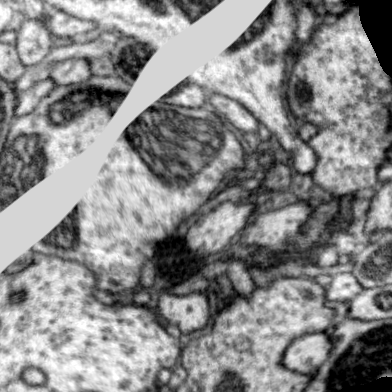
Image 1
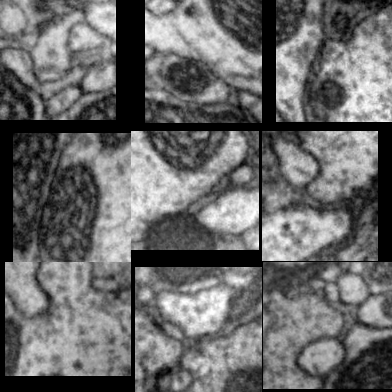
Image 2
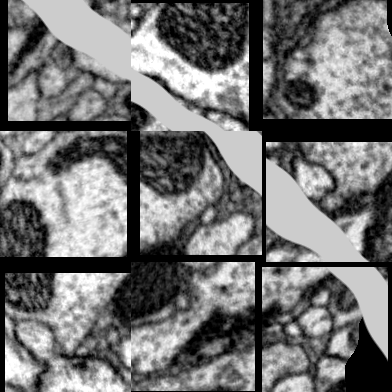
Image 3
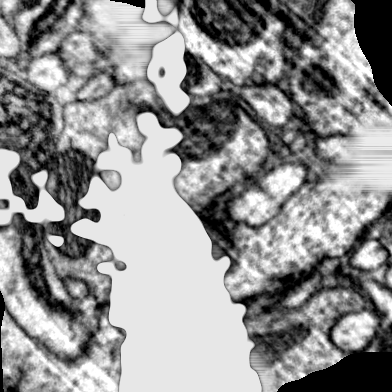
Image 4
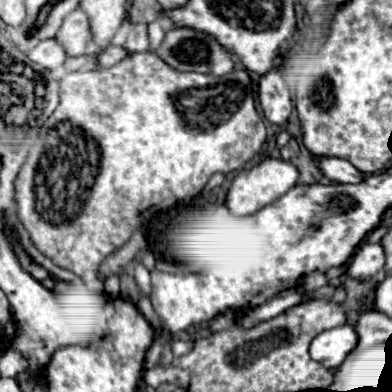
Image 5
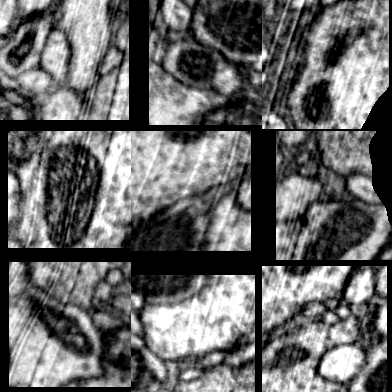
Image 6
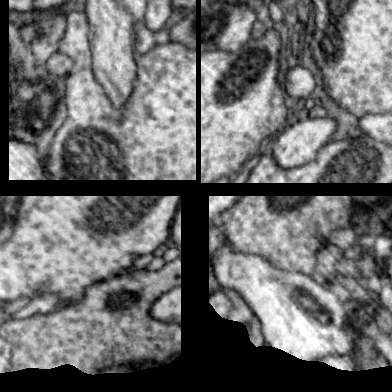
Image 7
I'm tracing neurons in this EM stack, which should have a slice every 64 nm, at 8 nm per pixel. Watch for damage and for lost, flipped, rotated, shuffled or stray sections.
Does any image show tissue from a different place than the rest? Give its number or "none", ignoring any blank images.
none

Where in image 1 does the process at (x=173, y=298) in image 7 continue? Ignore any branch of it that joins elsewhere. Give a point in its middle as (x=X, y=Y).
(x=306, y=354)

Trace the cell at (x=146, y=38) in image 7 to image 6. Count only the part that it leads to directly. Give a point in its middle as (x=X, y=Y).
(x=112, y=59)

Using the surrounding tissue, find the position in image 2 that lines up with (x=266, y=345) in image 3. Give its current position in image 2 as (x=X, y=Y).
(x=306, y=307)

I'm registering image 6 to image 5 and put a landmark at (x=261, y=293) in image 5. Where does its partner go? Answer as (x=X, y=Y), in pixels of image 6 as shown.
(x=267, y=310)

